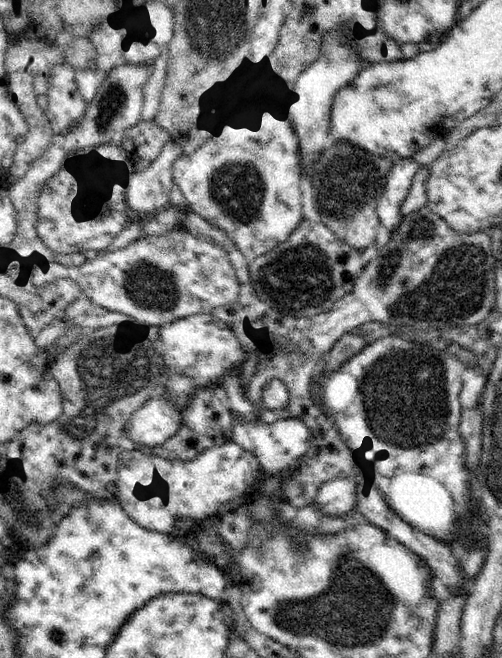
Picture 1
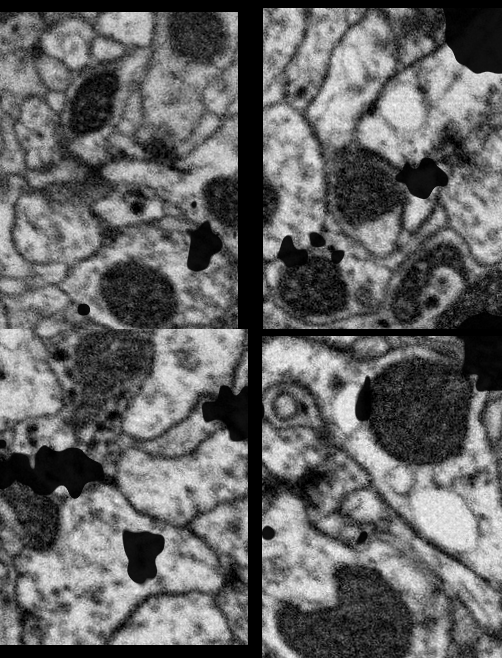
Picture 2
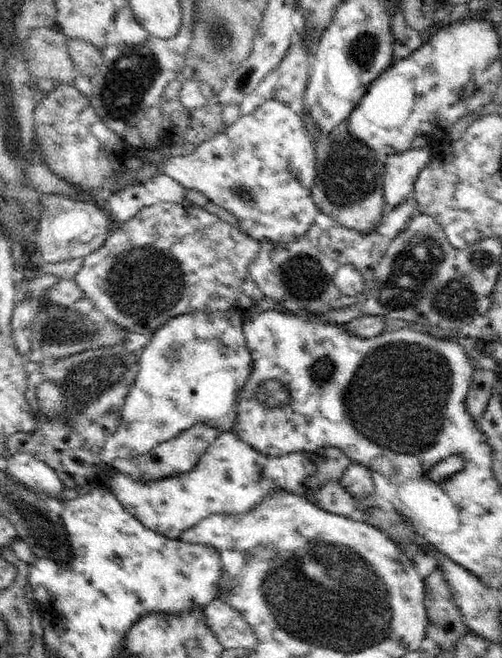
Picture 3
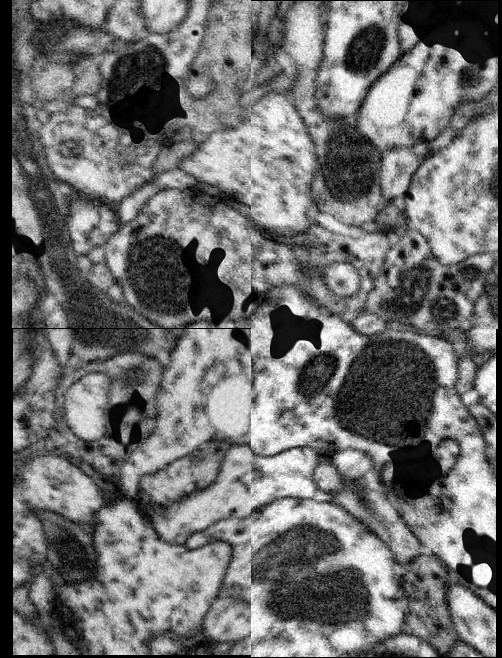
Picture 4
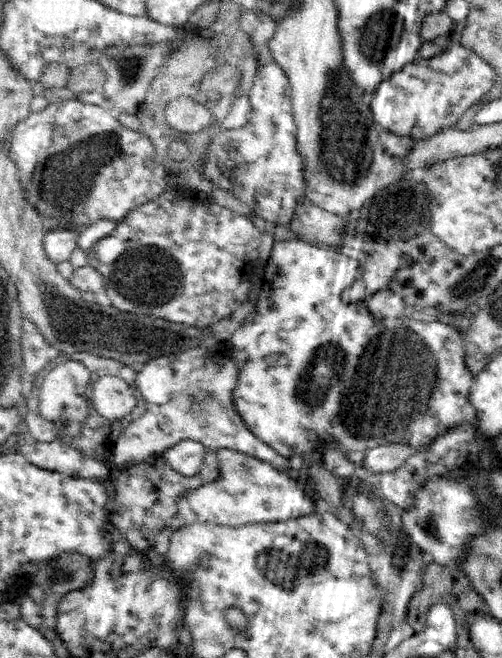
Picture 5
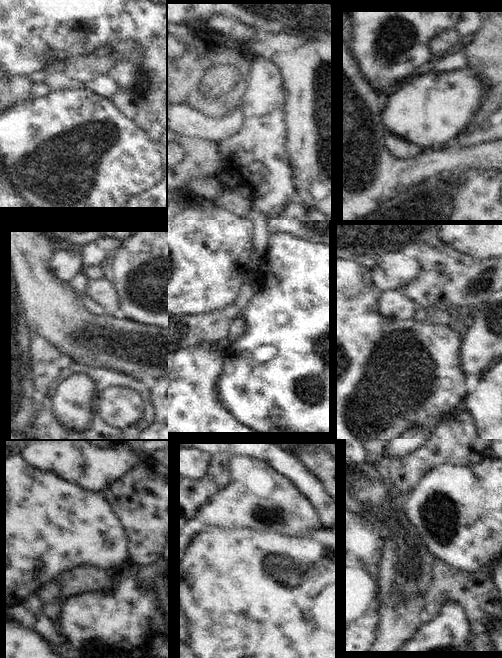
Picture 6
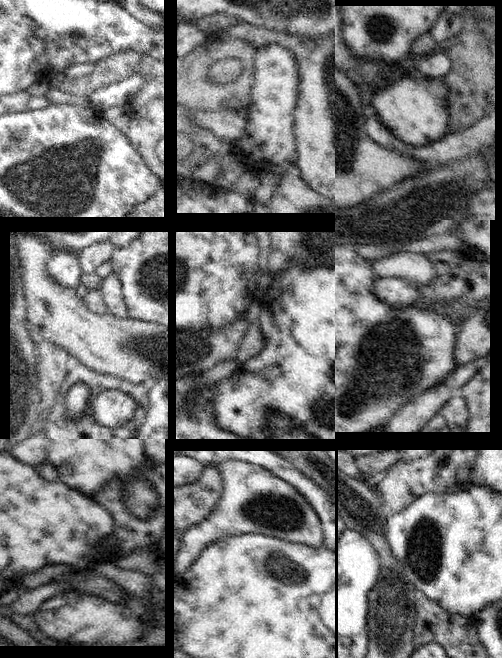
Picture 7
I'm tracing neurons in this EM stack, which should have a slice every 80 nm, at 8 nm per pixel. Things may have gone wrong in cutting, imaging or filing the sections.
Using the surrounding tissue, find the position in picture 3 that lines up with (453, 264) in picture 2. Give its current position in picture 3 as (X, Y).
(432, 245)

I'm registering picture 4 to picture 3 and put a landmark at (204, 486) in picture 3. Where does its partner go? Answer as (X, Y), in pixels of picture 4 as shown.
(218, 492)

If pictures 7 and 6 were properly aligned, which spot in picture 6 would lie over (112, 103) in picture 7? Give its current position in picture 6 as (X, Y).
(120, 89)

